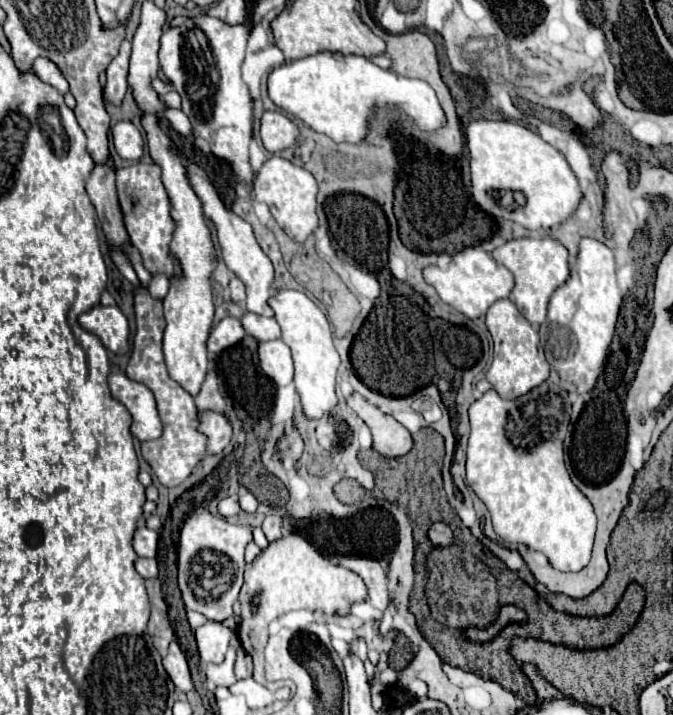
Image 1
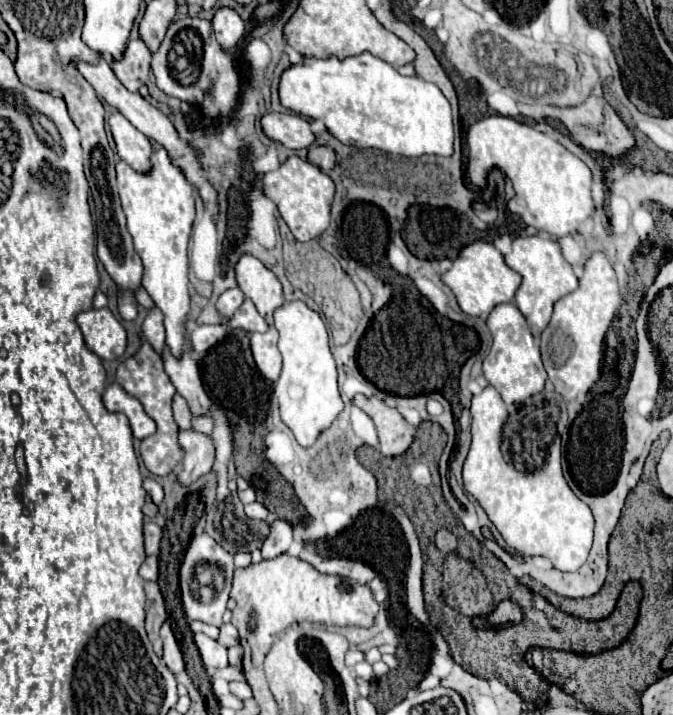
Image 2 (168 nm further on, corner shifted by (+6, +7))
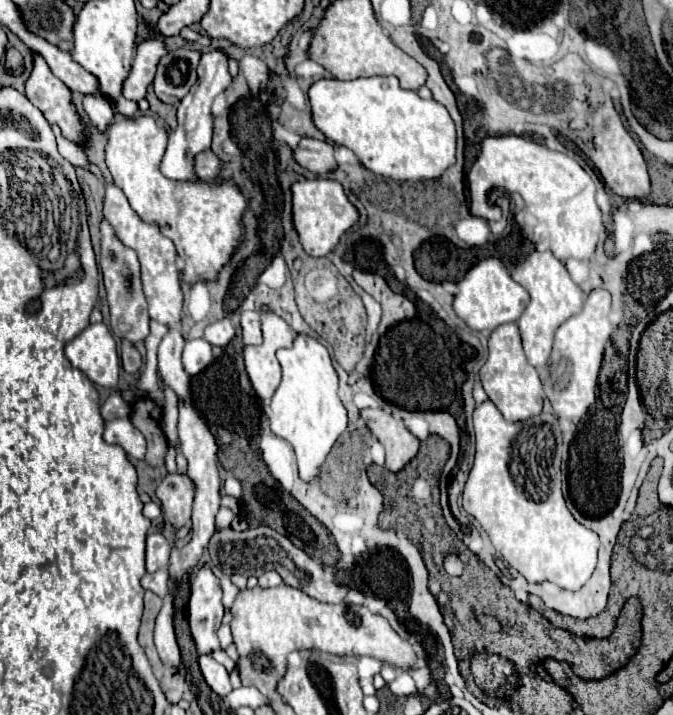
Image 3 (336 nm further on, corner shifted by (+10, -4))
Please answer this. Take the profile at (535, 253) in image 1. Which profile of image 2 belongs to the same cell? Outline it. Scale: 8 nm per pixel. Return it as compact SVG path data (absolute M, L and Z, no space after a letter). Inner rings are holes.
M538 235L514 237L512 251L508 255L504 255L504 259L506 259L508 267L512 267L514 271L518 271L522 275L522 283L520 283L520 287L516 291L514 303L518 305L522 315L526 317L534 339L538 339L542 329L550 321L554 301L564 297L564 293L570 293L572 289L576 289L578 279L572 273L570 263L562 257L560 245L556 241L552 241L552 239L542 239Z

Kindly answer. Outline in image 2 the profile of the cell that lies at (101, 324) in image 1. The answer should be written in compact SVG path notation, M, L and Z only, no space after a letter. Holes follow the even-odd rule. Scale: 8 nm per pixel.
M108 307L104 309L90 309L76 317L84 333L86 345L106 361L118 359L124 355L126 349L126 331L120 321L112 315Z

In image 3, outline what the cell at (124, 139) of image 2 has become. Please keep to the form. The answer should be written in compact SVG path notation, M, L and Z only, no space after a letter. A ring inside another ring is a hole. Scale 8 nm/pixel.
M150 114L142 116L132 116L132 118L116 118L112 122L112 128L108 132L108 144L106 144L106 166L112 174L114 184L126 194L132 210L148 224L156 224L160 232L170 238L176 246L178 260L180 260L180 278L186 284L196 284L196 282L214 282L220 274L220 270L230 262L230 258L236 254L236 250L242 244L242 234L244 234L244 224L242 216L246 212L246 196L242 188L238 188L232 180L222 178L222 160L216 156L212 148L200 152L194 158L194 172L198 176L196 182L176 182L168 180L160 172L160 162L164 158L168 144L168 130L158 124L158 120Z

